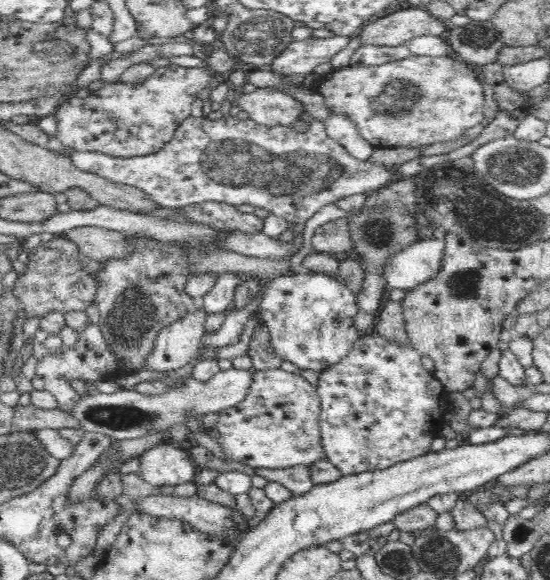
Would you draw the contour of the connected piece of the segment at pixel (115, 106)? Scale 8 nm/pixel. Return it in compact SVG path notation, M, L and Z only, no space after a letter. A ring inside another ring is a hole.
M202 65L201 67L167 67L155 68L149 78L139 84L115 83L99 89L85 98L73 95L67 99L53 114L57 121L56 137L65 147L73 147L76 151L98 151L117 157L137 157L159 151L177 131L177 127L192 116L192 103L198 99L198 94L210 86L209 81L217 73Z

